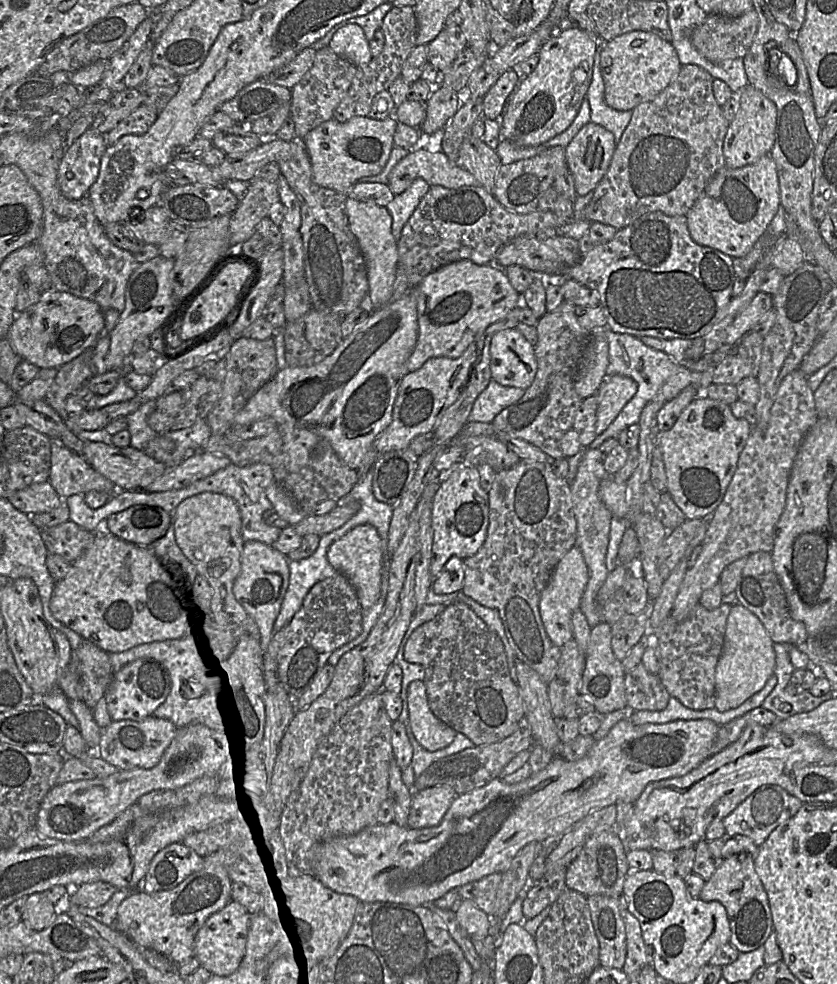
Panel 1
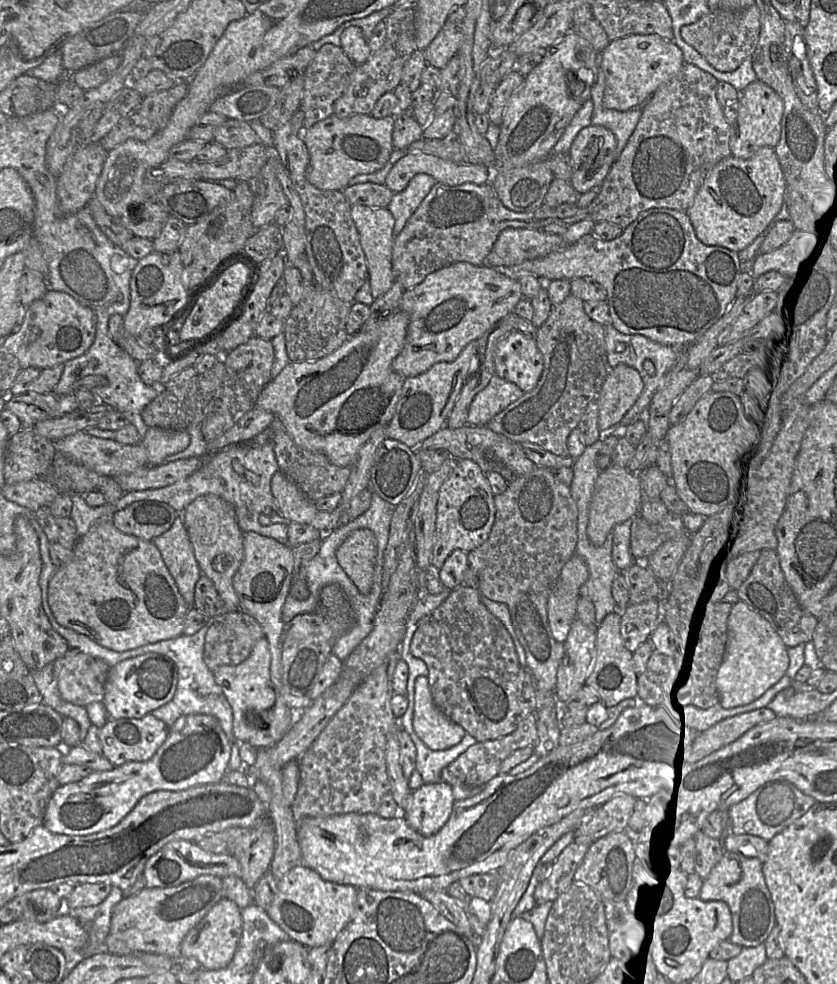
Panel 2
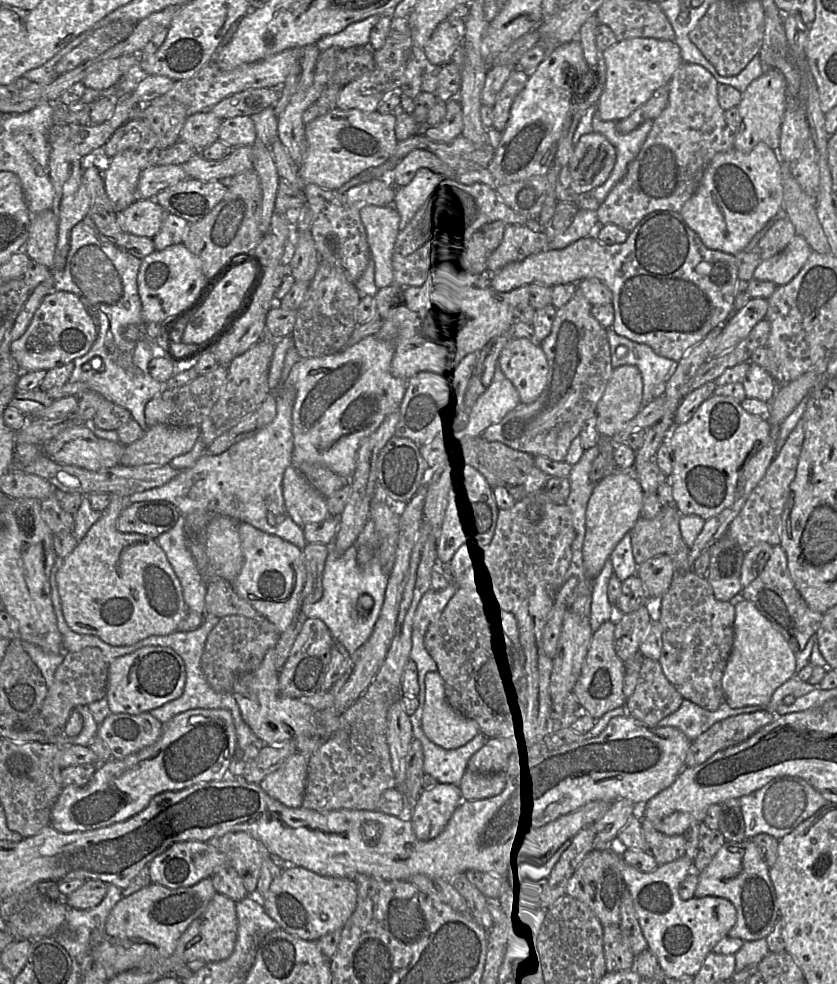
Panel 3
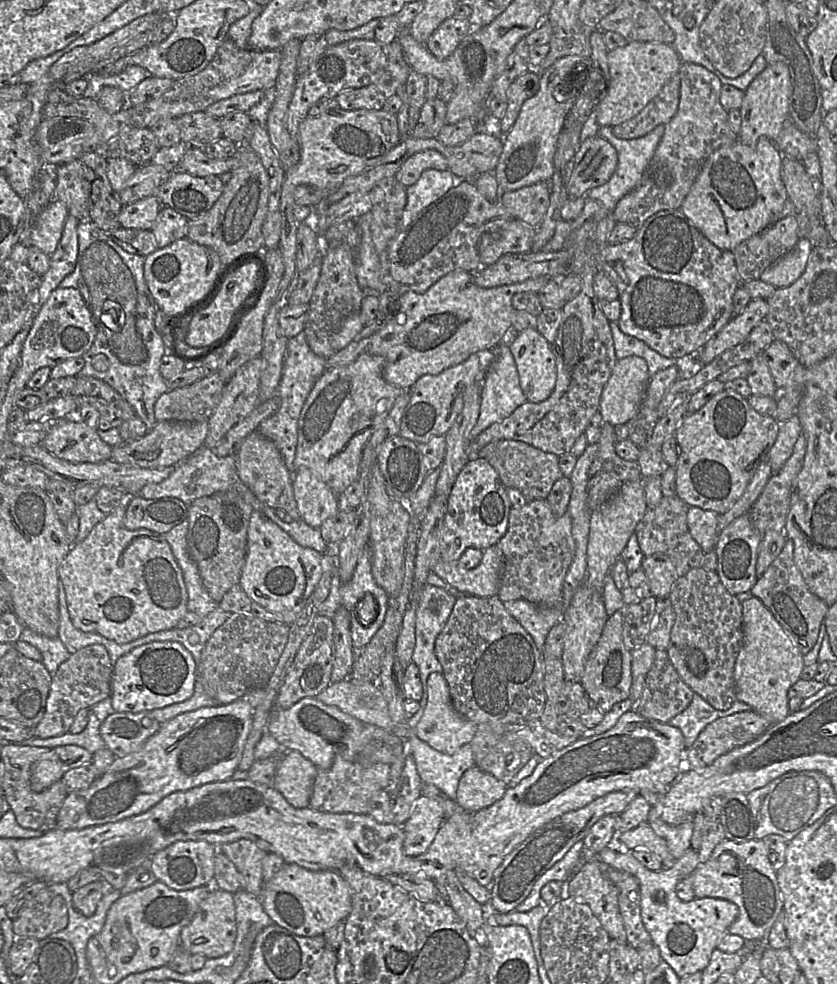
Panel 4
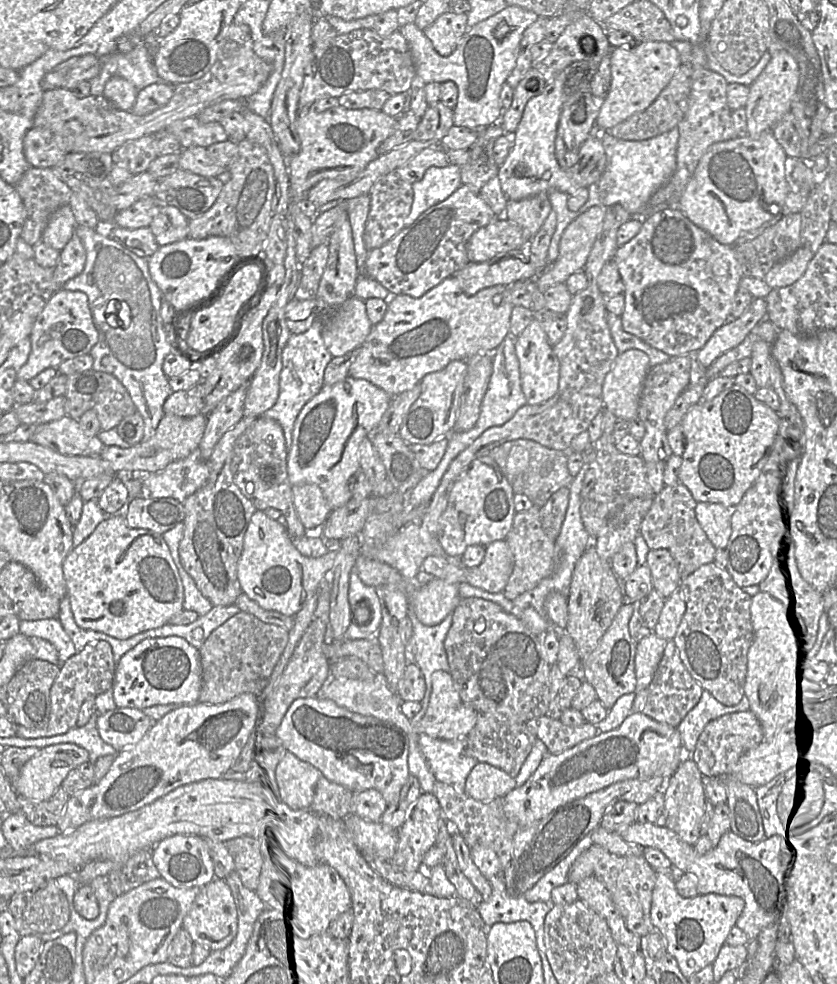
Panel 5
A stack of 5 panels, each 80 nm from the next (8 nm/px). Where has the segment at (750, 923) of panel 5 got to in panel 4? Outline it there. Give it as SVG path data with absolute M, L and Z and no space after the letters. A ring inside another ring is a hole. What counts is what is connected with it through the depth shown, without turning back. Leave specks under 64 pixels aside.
M648 822L620 833L619 839L625 850L647 849L657 854L667 864L677 860L670 854L665 840L653 831ZM724 838L713 850L709 859L699 863L690 875L695 897L713 897L729 900L739 908L739 914L728 928L746 941L766 940L767 935L782 911L782 898L776 870L768 858L768 848L762 839L735 842Z

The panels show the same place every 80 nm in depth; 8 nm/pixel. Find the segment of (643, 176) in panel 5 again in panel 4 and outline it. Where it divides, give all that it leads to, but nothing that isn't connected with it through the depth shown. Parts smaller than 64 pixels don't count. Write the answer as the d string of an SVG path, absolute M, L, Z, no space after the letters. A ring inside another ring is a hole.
M661 124L654 128L645 136L634 139L619 139L612 133L612 128L609 126L600 126L598 135L606 139L617 151L618 163L617 167L609 178L609 180L596 188L589 190L586 196L596 200L602 207L612 211L619 200L634 190L640 183L643 173L646 170L654 152L663 136L665 125Z

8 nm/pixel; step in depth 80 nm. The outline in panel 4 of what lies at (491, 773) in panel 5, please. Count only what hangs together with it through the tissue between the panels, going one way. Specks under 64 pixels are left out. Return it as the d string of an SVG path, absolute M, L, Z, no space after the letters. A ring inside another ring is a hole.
M477 766L462 775L454 800L466 812L478 812L500 800L508 785Z

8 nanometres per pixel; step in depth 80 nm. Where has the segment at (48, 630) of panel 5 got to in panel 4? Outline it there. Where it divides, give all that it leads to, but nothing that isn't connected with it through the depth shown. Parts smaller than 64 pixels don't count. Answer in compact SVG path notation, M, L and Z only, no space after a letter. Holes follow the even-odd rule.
M24 626L20 638L39 649L42 654L41 661L52 675L71 655L58 636L47 637Z

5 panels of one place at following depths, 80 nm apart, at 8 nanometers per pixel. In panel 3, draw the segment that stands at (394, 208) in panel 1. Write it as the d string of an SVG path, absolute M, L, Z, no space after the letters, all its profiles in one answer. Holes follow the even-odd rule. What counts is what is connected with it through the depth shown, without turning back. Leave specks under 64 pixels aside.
M421 170L411 182L404 187L395 188L392 206L397 210L403 230L415 213L447 183L449 177L435 170Z

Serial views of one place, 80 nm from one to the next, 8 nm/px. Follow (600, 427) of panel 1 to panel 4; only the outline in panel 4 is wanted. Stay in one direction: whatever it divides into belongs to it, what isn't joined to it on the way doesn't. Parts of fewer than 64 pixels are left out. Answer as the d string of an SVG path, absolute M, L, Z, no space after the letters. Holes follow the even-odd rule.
M636 355L617 359L600 397L603 422L617 426L635 418L648 380L645 359Z

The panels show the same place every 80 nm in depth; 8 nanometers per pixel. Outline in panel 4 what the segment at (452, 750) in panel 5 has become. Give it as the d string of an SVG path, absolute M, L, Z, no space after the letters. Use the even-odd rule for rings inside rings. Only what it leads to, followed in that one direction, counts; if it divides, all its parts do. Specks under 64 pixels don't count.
M414 734L407 739L407 756L411 756L414 759L417 772L424 785L434 785L452 799L455 798L462 775L475 765L470 743L461 746L453 754L447 754L435 750Z

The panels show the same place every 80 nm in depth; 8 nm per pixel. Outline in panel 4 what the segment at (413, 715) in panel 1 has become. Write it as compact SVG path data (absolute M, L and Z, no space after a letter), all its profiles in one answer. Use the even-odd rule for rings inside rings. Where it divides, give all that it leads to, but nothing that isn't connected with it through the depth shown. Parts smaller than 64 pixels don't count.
M432 672L426 685L427 704L423 716L415 728L414 735L429 746L443 753L453 754L461 746L469 744L478 727L461 715L453 706L449 686L441 672Z

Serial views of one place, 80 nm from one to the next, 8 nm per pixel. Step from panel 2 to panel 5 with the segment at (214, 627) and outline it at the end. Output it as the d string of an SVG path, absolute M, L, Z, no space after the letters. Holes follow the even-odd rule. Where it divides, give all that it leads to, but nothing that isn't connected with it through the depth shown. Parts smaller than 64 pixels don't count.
M238 612L211 632L199 649L201 690L199 701L224 704L242 695L260 696L268 688L273 672L288 642L289 631L268 624L247 612Z

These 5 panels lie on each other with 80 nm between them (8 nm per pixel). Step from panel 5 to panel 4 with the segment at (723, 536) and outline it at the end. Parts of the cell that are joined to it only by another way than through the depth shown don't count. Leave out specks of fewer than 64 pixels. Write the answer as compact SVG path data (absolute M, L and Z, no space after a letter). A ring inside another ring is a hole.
M696 506L688 509L689 532L705 553L714 550L718 541L718 516L719 514L712 510L703 510Z

